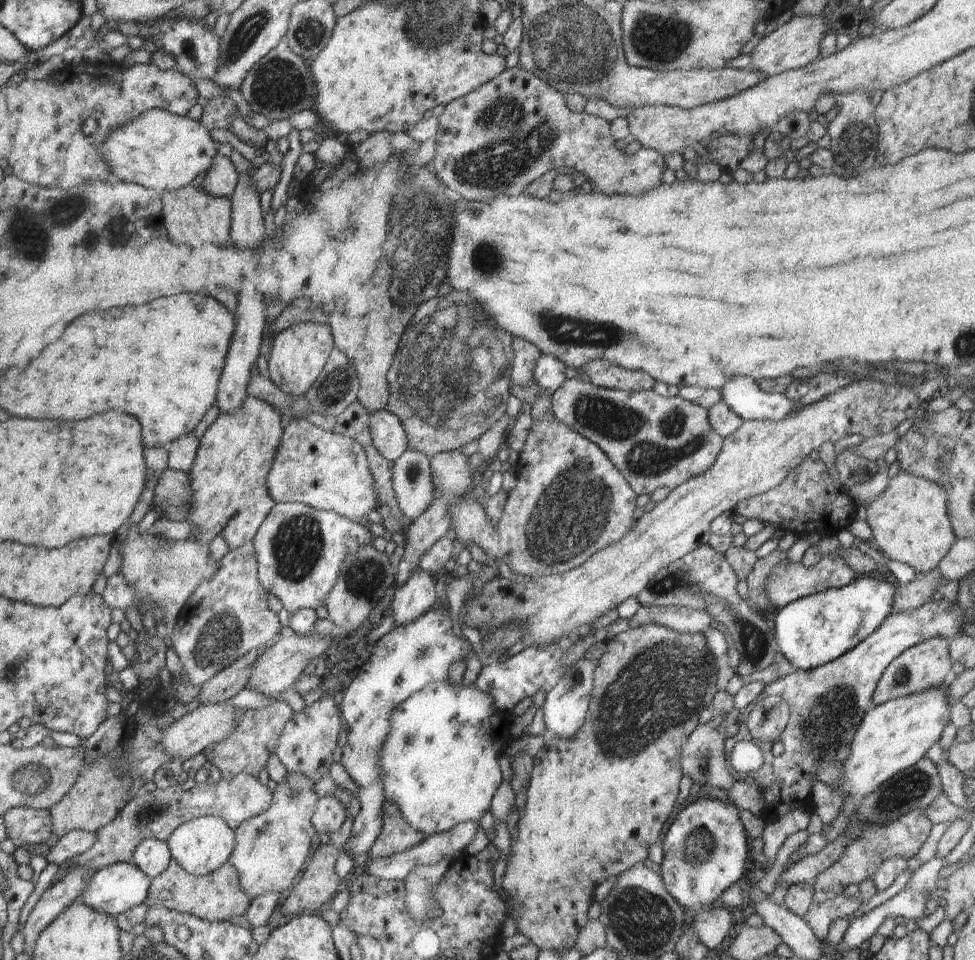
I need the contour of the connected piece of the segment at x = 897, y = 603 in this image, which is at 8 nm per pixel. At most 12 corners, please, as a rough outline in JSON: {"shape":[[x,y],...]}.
{"shape":[[938,569],[896,584],[894,613],[918,610],[943,576]]}

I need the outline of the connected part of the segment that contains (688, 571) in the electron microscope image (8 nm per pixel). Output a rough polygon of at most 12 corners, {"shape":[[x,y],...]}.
{"shape":[[707,544],[656,572],[646,607],[706,610],[732,636],[737,674],[772,666],[771,620],[742,600],[725,554]]}

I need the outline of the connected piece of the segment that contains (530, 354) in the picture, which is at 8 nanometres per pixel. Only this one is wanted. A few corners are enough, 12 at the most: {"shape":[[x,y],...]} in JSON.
{"shape":[[513,338],[509,386],[528,386],[541,352],[530,340]]}

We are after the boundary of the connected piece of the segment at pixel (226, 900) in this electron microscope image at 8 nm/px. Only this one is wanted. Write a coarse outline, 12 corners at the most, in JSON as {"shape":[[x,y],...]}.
{"shape":[[173,859],[151,880],[148,906],[206,922],[251,902],[229,862],[193,876]]}

